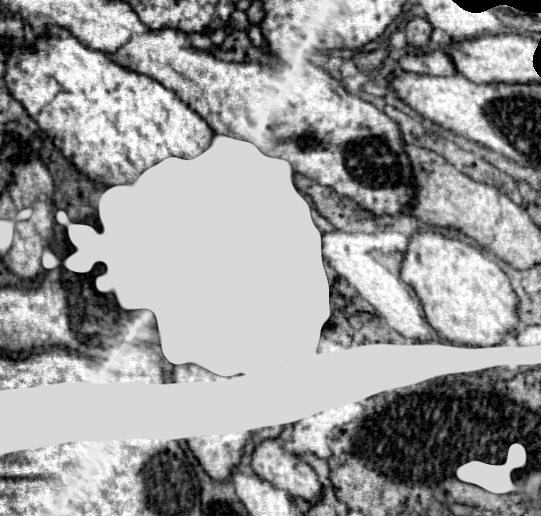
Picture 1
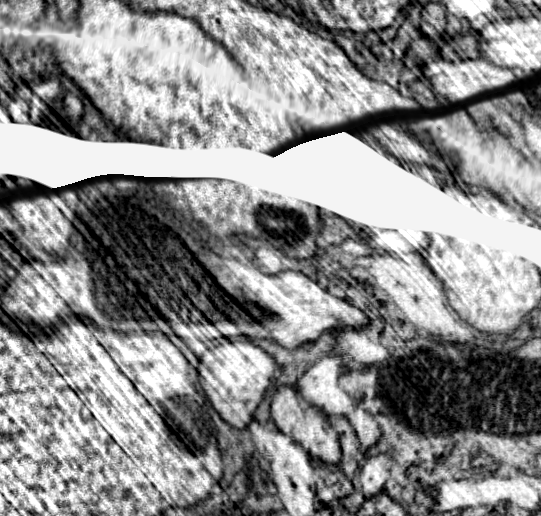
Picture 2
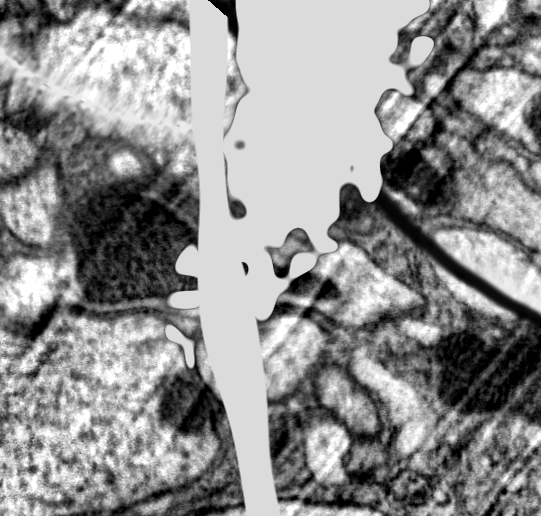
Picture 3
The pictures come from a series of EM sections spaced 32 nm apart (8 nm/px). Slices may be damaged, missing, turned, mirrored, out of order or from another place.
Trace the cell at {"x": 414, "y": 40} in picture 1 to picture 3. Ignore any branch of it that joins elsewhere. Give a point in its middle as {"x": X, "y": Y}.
{"x": 461, "y": 31}

